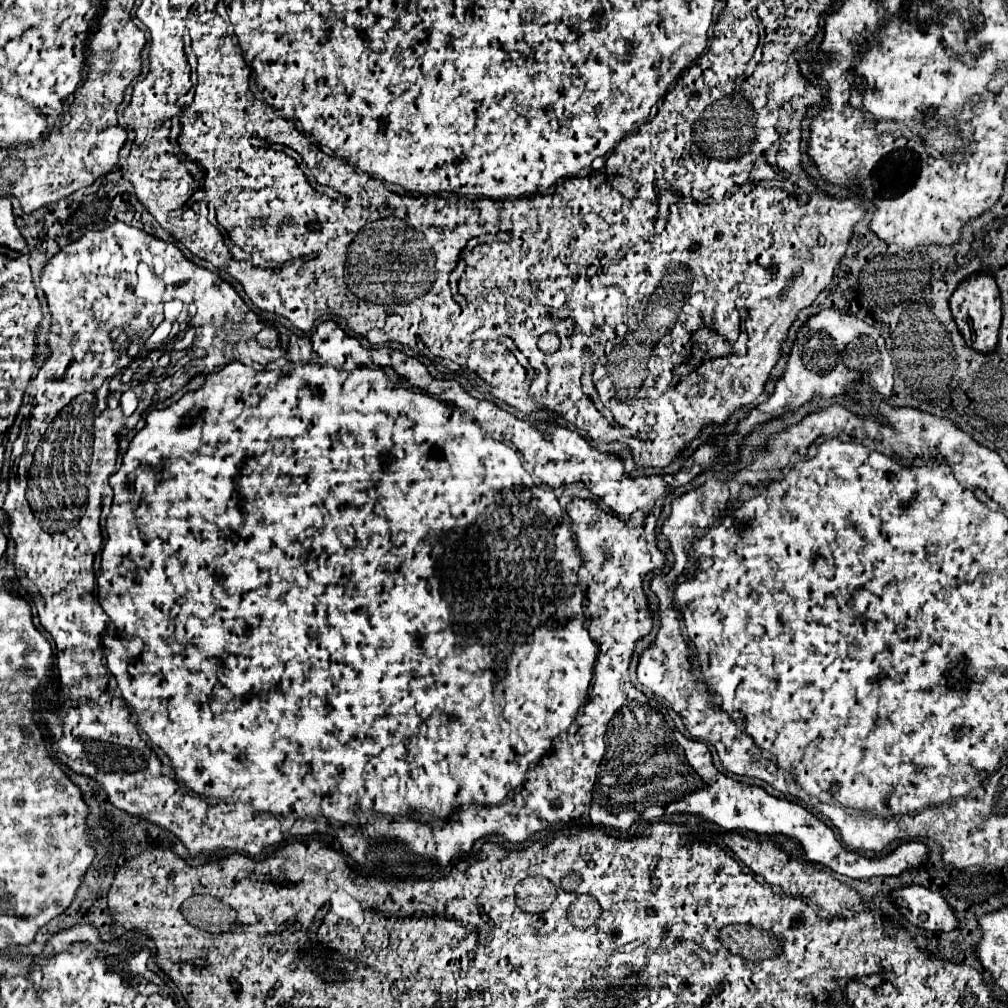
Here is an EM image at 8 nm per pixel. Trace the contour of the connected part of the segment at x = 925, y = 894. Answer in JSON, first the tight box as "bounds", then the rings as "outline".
{"bounds":[892,885,960,933],"outline":[[[912,885],[898,889],[892,893],[892,901],[896,907],[900,907],[900,913],[916,927],[948,933],[960,925],[956,911],[944,901],[944,897],[926,887]]]}

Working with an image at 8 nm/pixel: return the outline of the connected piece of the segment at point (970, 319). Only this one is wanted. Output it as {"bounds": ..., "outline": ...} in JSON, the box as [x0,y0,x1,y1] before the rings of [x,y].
{"bounds":[950,271,1000,353],"outline":[[[986,271],[972,275],[970,279],[962,281],[958,289],[954,291],[950,299],[950,309],[952,317],[966,341],[966,345],[978,353],[994,353],[998,345],[998,329],[1000,329],[1000,289],[994,281],[994,277]]]}

